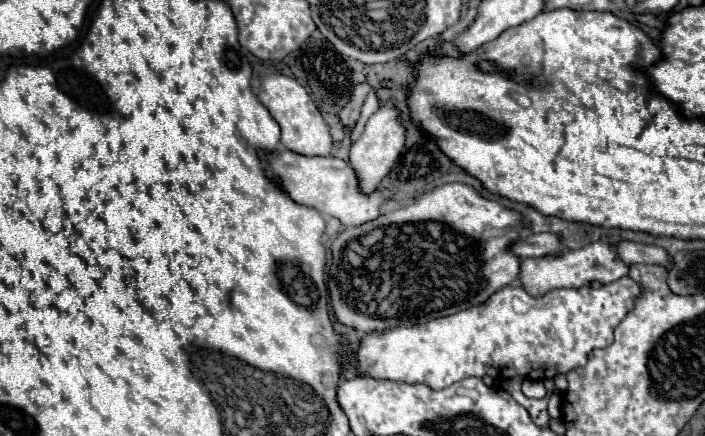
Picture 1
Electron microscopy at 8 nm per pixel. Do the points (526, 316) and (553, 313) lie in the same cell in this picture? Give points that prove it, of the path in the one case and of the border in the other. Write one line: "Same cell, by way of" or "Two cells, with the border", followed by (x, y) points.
Same cell, by way of (540, 316)

